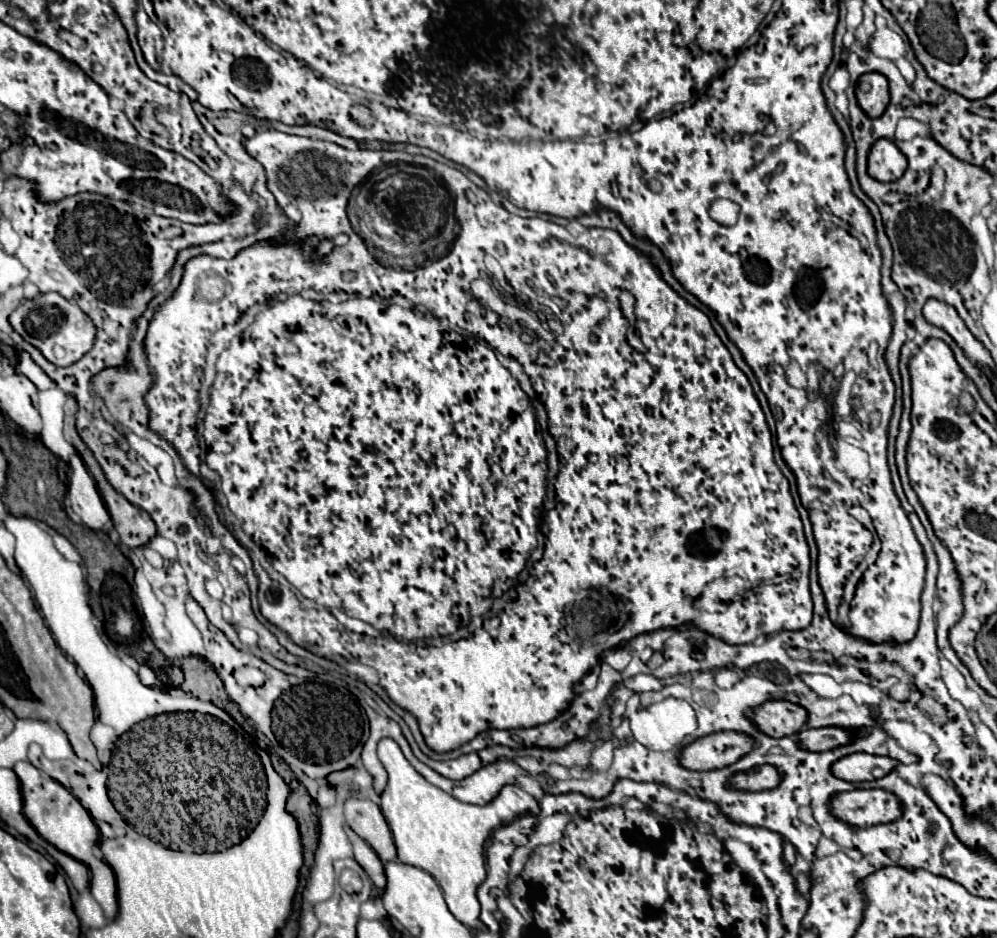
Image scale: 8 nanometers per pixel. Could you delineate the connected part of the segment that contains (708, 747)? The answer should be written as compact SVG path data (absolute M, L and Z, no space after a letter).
M715 732L695 740L681 752L681 764L689 770L715 770L735 764L753 750L755 740L743 732Z

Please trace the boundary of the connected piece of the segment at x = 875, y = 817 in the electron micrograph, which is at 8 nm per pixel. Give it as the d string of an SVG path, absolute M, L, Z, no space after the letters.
M851 790L837 794L831 802L833 814L853 826L887 824L901 818L903 804L887 790Z

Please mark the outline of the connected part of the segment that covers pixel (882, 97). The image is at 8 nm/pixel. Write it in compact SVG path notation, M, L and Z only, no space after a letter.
M871 72L871 74L863 74L857 80L855 86L855 96L859 100L859 106L863 108L863 112L871 118L879 118L885 108L889 106L889 84L887 78L883 74Z

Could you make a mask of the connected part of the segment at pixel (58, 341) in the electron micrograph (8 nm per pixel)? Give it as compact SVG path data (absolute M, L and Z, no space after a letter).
M47 292L35 300L21 302L21 306L9 316L9 322L29 344L39 348L41 354L57 366L69 366L83 358L93 348L97 332L97 328L93 328L93 320L89 320L77 304L65 300L59 292Z

